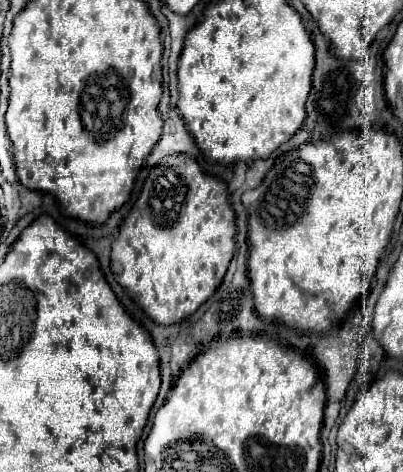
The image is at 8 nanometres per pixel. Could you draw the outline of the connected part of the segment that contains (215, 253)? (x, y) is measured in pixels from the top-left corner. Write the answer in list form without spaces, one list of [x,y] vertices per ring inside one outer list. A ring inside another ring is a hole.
[[[176,153],[170,161],[150,169],[136,203],[120,225],[118,237],[112,241],[112,273],[116,275],[116,281],[136,297],[152,321],[162,325],[180,323],[222,283],[234,255],[234,235],[236,223],[228,185],[214,175],[206,175],[192,157]]]

